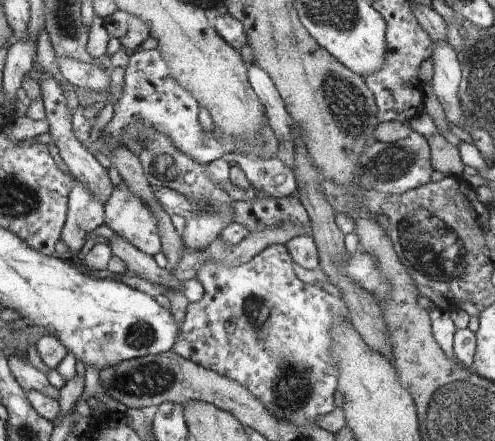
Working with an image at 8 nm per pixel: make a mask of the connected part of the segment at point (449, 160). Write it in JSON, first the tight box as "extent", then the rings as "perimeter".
{"extent":[425,133,464,178],"perimeter":[[[439,133],[425,137],[430,148],[431,168],[454,178],[461,176],[464,164],[461,162],[457,147],[447,143]]]}

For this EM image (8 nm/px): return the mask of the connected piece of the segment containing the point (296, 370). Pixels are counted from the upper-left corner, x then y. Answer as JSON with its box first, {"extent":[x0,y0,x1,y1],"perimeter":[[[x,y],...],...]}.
{"extent":[172,243,350,425],"perimeter":[[[283,243],[267,247],[261,254],[252,258],[248,263],[242,265],[234,265],[229,259],[225,262],[202,262],[201,266],[197,268],[197,280],[204,288],[204,295],[202,299],[189,303],[187,314],[185,314],[185,322],[181,324],[181,332],[177,342],[173,344],[172,351],[179,353],[185,359],[191,359],[197,364],[203,365],[205,368],[218,372],[220,375],[226,375],[231,380],[243,384],[247,387],[263,404],[272,412],[272,415],[277,415],[279,418],[290,420],[292,423],[298,425],[308,425],[313,423],[317,425],[314,420],[325,413],[329,414],[335,410],[335,392],[338,390],[339,369],[336,361],[332,356],[330,348],[332,347],[332,326],[339,319],[350,320],[348,306],[346,302],[335,296],[331,296],[329,292],[321,289],[318,285],[312,285],[302,282],[297,278],[297,272],[293,268],[294,258],[289,252],[289,247]]]}

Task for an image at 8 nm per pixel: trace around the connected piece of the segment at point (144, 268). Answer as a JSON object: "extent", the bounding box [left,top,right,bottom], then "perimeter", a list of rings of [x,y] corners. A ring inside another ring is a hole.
{"extent":[109,235,163,284],"perimeter":[[[115,235],[115,238],[109,241],[112,251],[119,258],[122,258],[127,265],[127,270],[135,275],[151,280],[153,284],[163,284],[163,268],[159,267],[154,256],[139,250],[123,237]]]}

